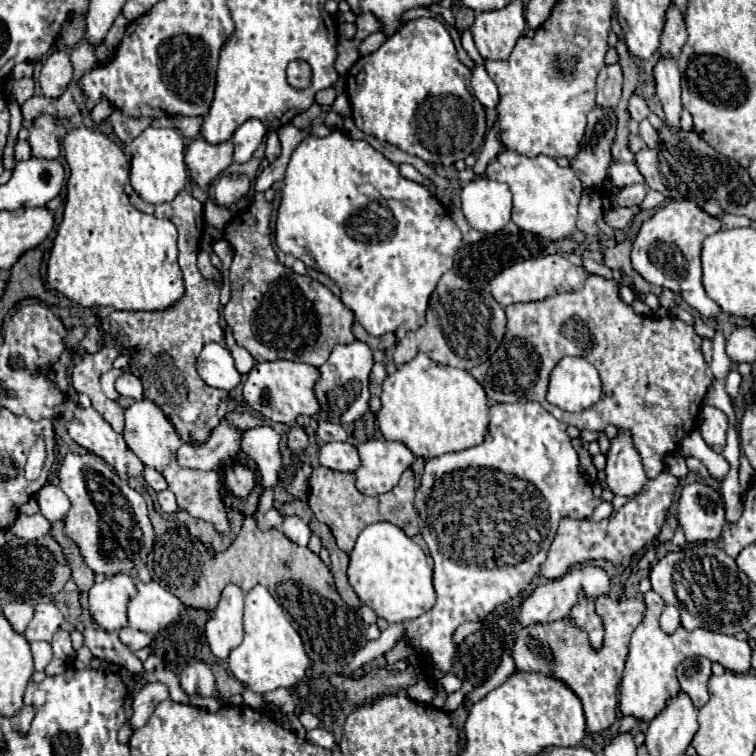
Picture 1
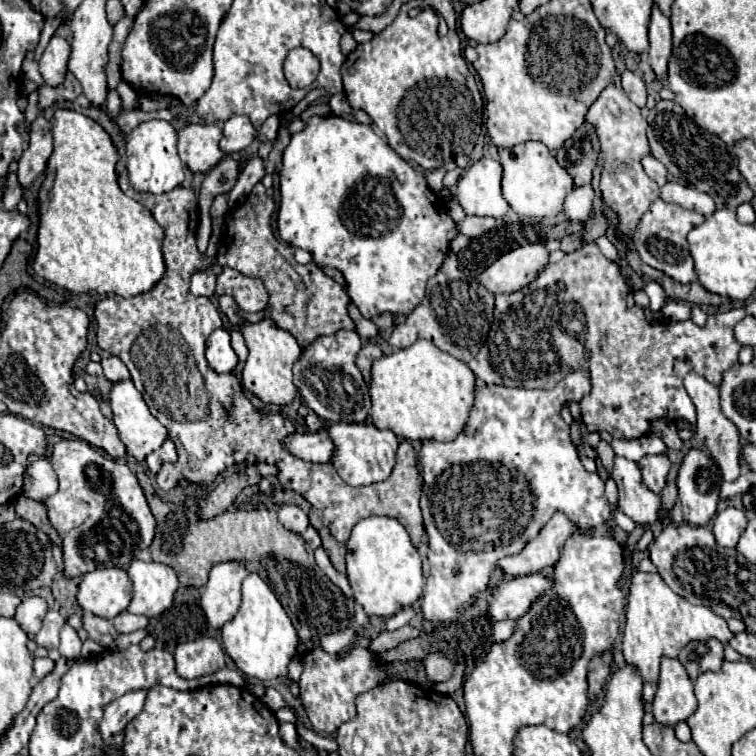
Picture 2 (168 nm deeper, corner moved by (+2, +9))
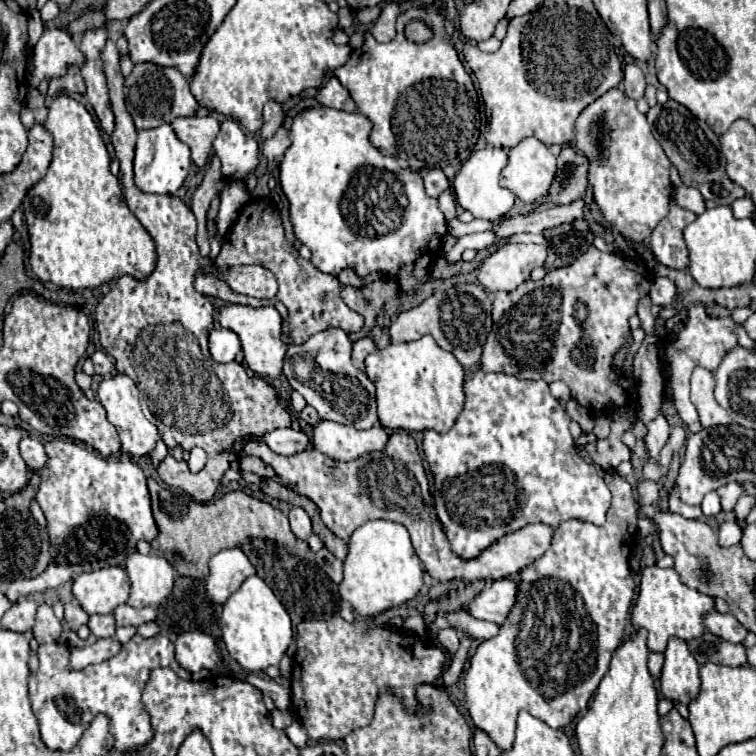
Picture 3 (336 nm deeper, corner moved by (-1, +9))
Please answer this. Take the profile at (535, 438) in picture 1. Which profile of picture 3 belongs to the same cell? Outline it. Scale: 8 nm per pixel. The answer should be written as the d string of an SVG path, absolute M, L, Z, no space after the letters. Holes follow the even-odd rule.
M476 370L476 374L466 380L464 390L466 390L466 404L464 404L464 410L458 416L456 424L446 434L438 434L434 430L424 430L424 456L426 456L426 462L432 470L432 474L434 474L434 508L436 508L438 520L444 526L450 548L458 558L462 558L462 560L478 558L488 546L492 546L492 542L498 542L500 538L504 538L504 534L512 534L512 532L516 532L516 530L520 530L528 524L536 524L536 522L550 524L554 528L560 526L560 522L566 522L566 520L572 520L572 518L582 520L582 522L592 522L596 526L604 524L604 518L610 510L612 494L610 494L604 478L598 476L596 466L584 462L580 458L580 454L576 452L574 440L570 436L570 416L566 414L564 406L550 394L550 388L548 388L546 382L518 380L518 378L508 376L508 374L486 374L486 372Z

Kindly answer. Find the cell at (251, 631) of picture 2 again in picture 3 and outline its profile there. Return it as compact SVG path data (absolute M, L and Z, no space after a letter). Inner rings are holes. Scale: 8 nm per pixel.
M258 576L246 578L244 584L228 598L220 616L220 630L228 654L248 672L264 672L268 666L278 664L294 640L288 612Z

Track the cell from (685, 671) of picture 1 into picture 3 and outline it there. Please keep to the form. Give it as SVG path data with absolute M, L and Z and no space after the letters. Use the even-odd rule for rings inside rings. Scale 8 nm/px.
M702 634L688 642L688 650L702 666L706 662L724 664L724 666L744 666L746 664L746 648L742 644L730 644L714 634Z

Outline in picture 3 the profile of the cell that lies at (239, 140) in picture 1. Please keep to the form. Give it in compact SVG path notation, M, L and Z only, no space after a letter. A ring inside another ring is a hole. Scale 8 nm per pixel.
M232 118L222 122L220 134L214 140L214 152L220 154L222 172L232 180L246 180L248 172L258 166L258 144L244 136L240 124Z

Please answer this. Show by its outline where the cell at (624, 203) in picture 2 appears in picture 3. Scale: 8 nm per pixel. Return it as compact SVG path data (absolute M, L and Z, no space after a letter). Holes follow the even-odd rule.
M612 88L586 106L576 120L574 146L590 160L588 182L604 218L630 242L646 242L654 226L668 214L672 192L668 168L672 164L652 136L646 116L638 112L636 100Z

